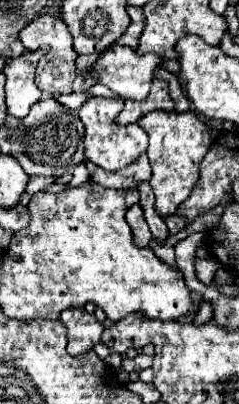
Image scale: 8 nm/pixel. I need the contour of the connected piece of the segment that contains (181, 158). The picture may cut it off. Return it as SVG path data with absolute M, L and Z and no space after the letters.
M151 112L137 122L149 136L147 156L153 168L151 188L155 194L155 210L159 216L171 216L177 212L179 204L185 202L199 180L199 164L211 146L211 132L205 122L201 122L193 112Z

